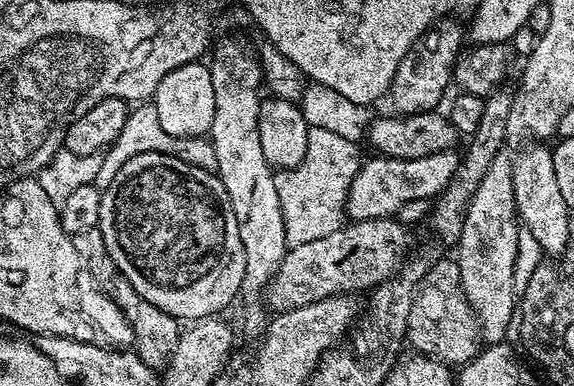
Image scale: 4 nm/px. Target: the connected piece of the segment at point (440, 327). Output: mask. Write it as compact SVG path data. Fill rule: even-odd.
M442 257L417 286L411 304L407 342L417 349L414 351L418 355L443 362L450 368L460 368L473 361L482 349L481 328L463 292L459 268L452 257Z

